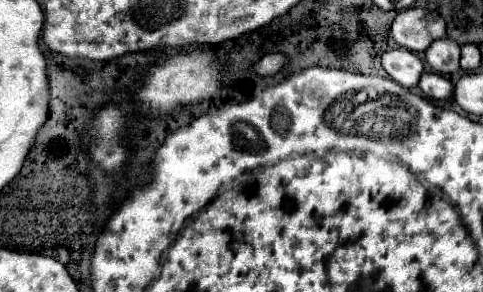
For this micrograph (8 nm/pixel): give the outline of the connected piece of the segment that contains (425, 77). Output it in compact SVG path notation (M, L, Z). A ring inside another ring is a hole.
M422 73L418 87L428 99L434 99L434 101L448 99L452 95L452 83L438 73Z

